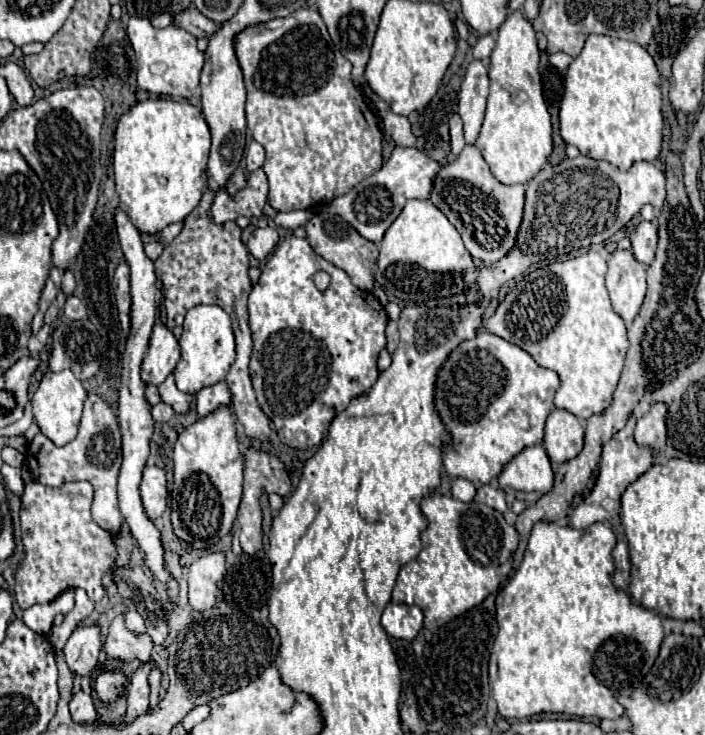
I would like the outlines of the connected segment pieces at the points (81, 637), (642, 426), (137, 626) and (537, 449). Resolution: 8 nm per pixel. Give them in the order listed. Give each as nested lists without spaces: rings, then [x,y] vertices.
[[[78,626],[68,638],[64,648],[64,656],[66,656],[66,664],[70,672],[78,676],[88,676],[92,670],[96,670],[98,648],[102,648],[100,628]]]
[[[664,402],[652,404],[648,412],[636,420],[636,430],[634,430],[636,442],[642,446],[652,446],[658,454],[664,452],[668,440],[666,416],[668,416],[668,404]]]
[[[135,609],[126,612],[125,625],[128,630],[132,630],[132,632],[136,632],[136,634],[144,634],[144,632],[146,632],[144,619]]]
[[[542,444],[524,448],[498,476],[500,488],[524,492],[526,502],[532,502],[534,494],[540,498],[548,494],[554,486],[554,472],[550,468],[550,458]]]

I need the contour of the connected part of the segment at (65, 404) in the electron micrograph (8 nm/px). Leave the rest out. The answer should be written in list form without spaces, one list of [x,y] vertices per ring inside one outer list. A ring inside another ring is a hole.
[[[48,370],[44,374],[44,378],[40,380],[36,394],[32,396],[32,412],[34,412],[36,424],[40,426],[40,432],[44,436],[48,436],[58,446],[74,440],[74,436],[78,432],[84,400],[86,400],[86,390],[84,390],[82,382],[72,372],[66,372],[66,370],[50,372]]]

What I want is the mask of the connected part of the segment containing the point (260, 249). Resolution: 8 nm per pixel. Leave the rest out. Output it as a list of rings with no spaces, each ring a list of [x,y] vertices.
[[[274,226],[256,228],[248,240],[248,250],[256,260],[264,260],[268,254],[272,254],[276,242],[278,242],[278,232]]]

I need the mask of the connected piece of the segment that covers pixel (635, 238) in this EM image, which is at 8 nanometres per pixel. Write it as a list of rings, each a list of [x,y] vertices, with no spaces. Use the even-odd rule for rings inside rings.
[[[642,220],[638,224],[638,228],[634,230],[634,234],[630,236],[632,240],[632,254],[638,262],[642,264],[650,264],[654,260],[654,250],[656,250],[656,240],[658,240],[658,234],[656,234],[656,224],[654,222],[646,222]]]

